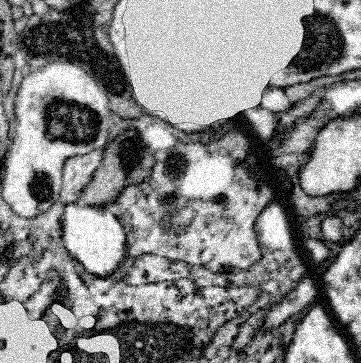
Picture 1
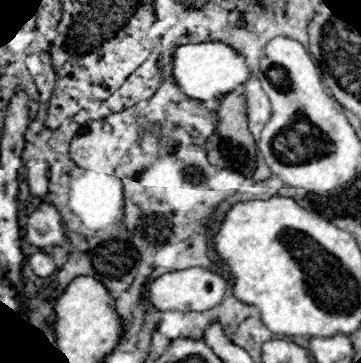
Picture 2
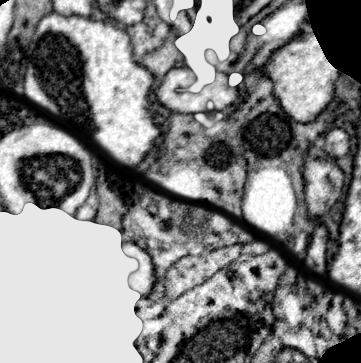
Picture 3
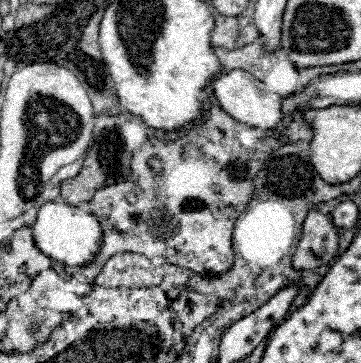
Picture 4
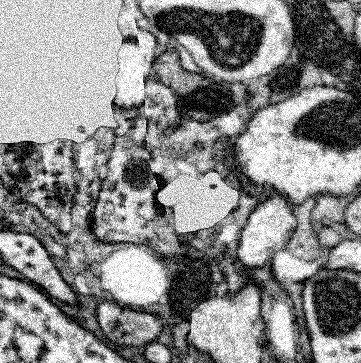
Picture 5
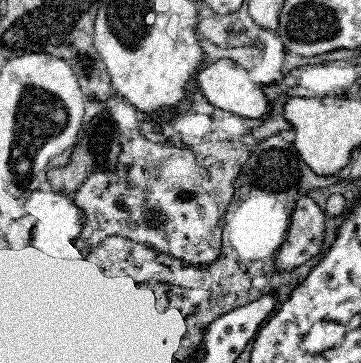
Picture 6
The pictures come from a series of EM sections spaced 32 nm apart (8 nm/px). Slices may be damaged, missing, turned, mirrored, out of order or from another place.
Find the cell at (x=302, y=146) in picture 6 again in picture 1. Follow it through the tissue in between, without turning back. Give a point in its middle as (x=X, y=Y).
(x=346, y=148)

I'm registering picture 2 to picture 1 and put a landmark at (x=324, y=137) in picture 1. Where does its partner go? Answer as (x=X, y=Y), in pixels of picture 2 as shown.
(x=106, y=326)

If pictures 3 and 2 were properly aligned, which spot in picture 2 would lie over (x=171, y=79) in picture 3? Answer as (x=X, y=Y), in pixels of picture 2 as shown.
(x=218, y=296)

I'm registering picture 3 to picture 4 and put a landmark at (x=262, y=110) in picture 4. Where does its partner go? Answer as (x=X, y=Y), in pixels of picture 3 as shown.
(x=210, y=92)

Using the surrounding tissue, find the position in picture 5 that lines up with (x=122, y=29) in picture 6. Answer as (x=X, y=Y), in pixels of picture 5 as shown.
(x=322, y=115)

